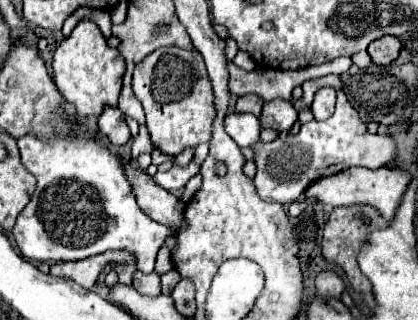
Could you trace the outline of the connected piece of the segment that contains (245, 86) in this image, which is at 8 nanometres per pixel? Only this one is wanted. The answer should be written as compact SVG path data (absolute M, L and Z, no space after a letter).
M339 57L339 59L335 59L331 63L323 63L319 67L307 67L307 69L297 69L297 71L267 69L265 73L257 73L257 71L243 71L229 61L229 89L237 97L255 93L255 95L263 97L265 101L271 101L275 97L291 99L291 91L297 85L301 85L303 81L317 79L317 77L323 77L329 73L341 75L349 67L351 67L351 59Z

